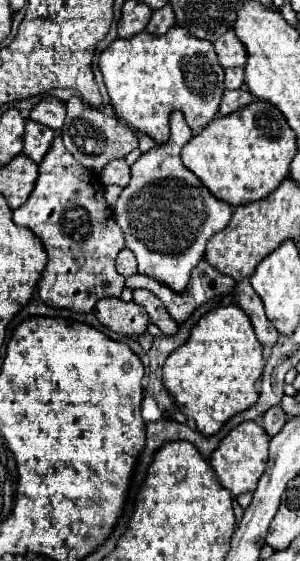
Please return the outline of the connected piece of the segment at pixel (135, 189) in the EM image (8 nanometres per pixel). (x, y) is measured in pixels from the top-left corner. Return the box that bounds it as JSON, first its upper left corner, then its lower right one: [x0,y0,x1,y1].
[114,111,232,293]

